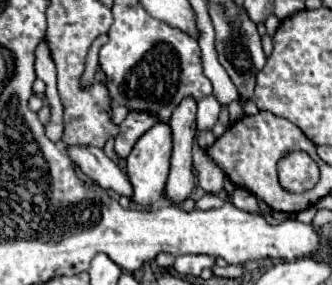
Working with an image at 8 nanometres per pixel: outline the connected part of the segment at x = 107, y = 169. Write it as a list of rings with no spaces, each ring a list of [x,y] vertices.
[[[66,146],[70,160],[104,190],[114,190],[130,198],[132,186],[126,174],[100,150],[94,146]]]

